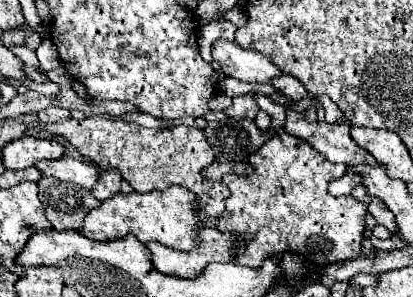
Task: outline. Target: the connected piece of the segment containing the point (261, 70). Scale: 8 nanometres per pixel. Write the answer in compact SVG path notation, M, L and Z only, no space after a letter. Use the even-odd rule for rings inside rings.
M217 40L213 44L213 60L221 64L227 76L233 76L249 84L271 84L273 78L281 76L279 68L255 50L245 50L229 40Z

